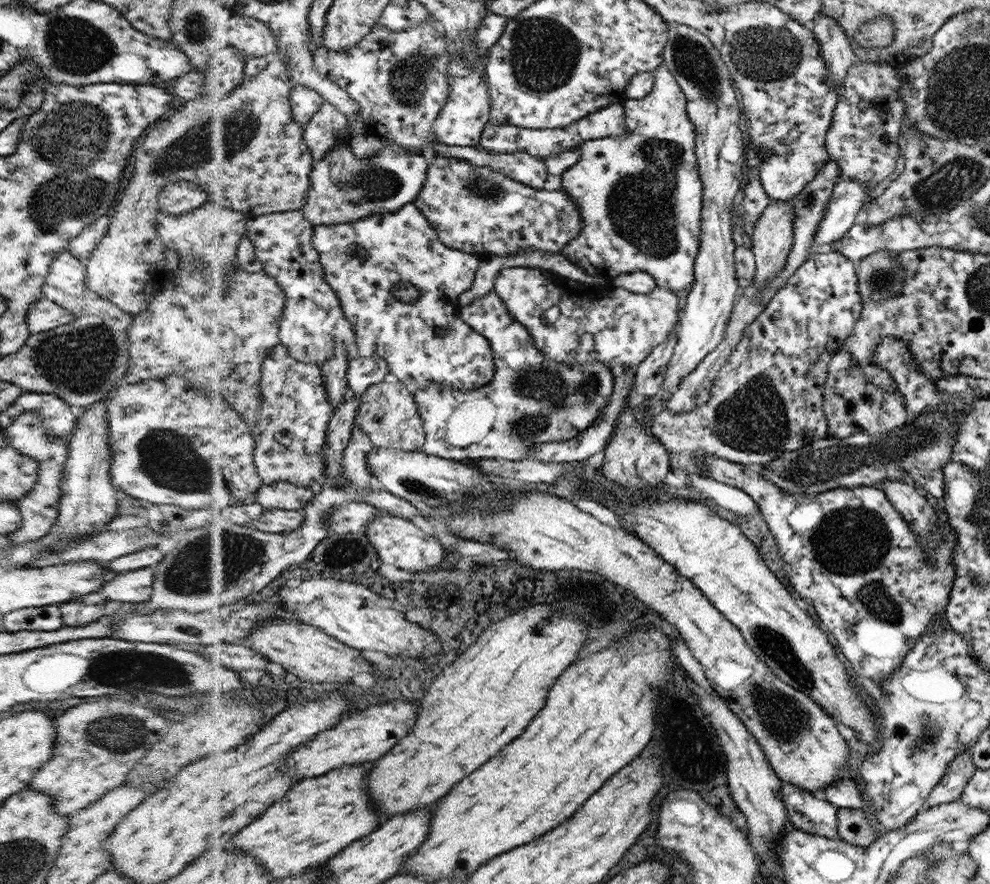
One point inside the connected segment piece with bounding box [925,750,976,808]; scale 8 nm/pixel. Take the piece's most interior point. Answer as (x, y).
(950, 789)

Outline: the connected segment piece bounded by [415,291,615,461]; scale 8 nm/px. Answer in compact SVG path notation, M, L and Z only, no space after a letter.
M494 291L468 306L453 309L459 318L491 342L495 360L494 380L479 389L462 390L442 383L432 383L430 388L421 388L415 395L421 404L427 431L427 442L422 451L432 456L462 461L465 459L498 458L502 460L526 460L532 457L532 446L544 442L568 442L580 437L594 424L595 418L603 416L604 408L611 404L614 389L612 369L602 362L579 366L547 359L535 345L531 333L508 311L506 304Z

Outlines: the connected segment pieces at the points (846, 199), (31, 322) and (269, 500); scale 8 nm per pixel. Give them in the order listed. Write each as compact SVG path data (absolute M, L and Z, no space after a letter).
M852 178L841 179L836 183L830 199L826 201L824 216L818 223L814 235L814 246L833 244L848 233L856 220L856 213L866 204L870 188Z
M44 296L28 308L25 322L30 334L48 333L75 320L71 311L61 308Z
M292 482L265 483L256 494L256 502L267 509L286 509L300 511L316 498L314 488L298 486Z

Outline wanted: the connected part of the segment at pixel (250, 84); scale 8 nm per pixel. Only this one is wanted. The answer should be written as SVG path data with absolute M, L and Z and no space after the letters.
M278 51L266 69L248 77L238 90L228 96L196 97L184 101L179 110L170 112L146 131L133 153L133 177L121 200L113 207L108 232L85 262L86 283L94 294L135 315L147 310L164 286L173 282L174 273L166 269L165 246L158 238L156 226L159 211L157 200L163 189L162 172L166 178L174 176L177 180L200 185L209 203L222 203L252 217L304 209L312 188L315 155L308 144L304 125L294 117L292 96L296 88L296 81L290 75L290 57L286 51Z

